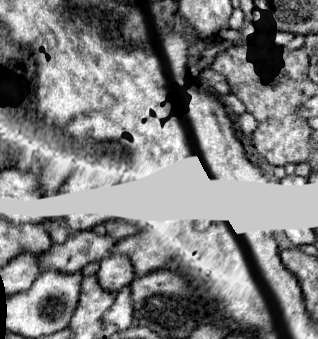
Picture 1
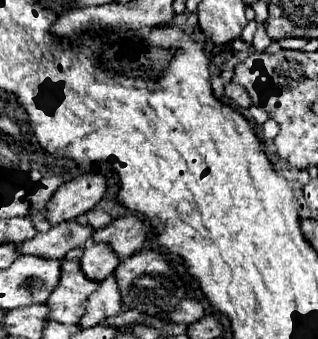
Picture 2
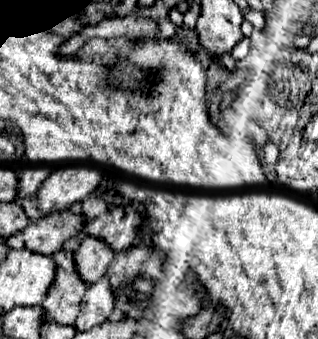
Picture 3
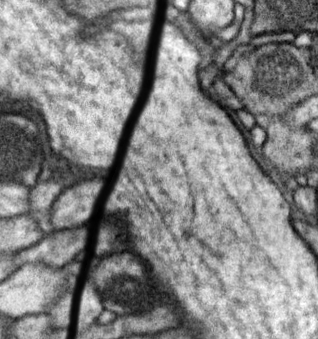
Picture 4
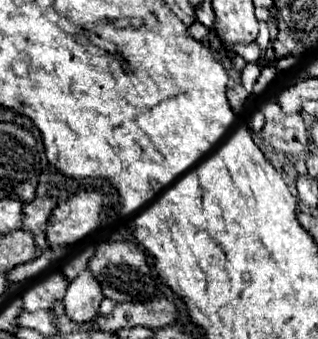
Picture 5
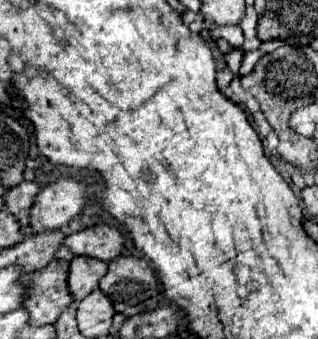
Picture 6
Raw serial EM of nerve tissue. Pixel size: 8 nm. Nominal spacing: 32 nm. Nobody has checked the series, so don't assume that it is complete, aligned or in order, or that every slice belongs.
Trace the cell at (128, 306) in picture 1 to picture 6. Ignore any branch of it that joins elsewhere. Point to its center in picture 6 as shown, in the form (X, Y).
(96, 313)

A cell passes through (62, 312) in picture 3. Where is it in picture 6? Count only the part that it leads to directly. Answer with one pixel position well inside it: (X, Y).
(48, 297)

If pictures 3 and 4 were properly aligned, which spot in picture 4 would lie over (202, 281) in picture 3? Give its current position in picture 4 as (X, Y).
(181, 297)

